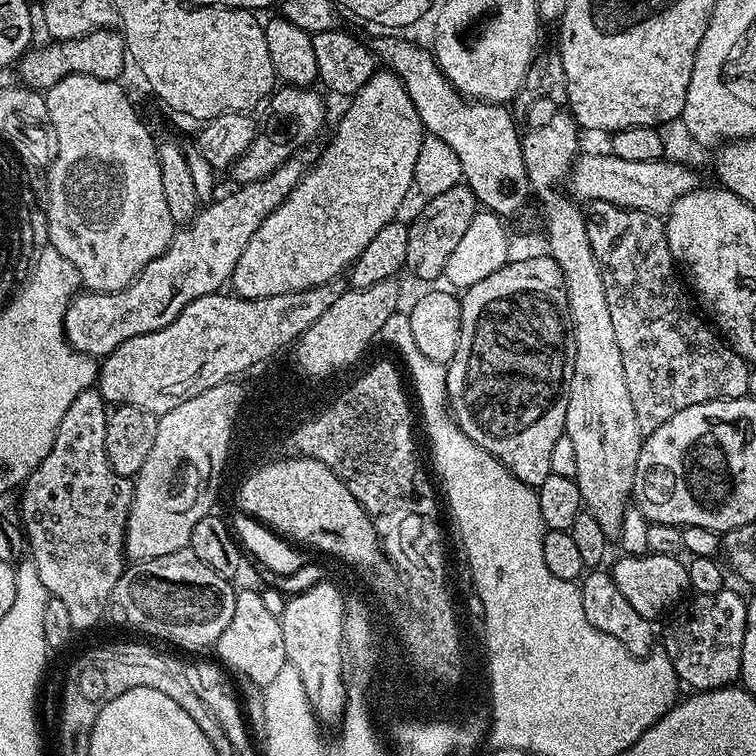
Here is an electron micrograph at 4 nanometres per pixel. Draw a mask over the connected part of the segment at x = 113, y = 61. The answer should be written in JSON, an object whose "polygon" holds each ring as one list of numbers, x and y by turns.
{"polygon":[[103,28,73,40,47,42,41,48,33,47,18,61,18,80,21,85,31,89,47,90,53,88,62,78,74,74,86,74,103,80,121,79,126,64,124,38,119,31]]}

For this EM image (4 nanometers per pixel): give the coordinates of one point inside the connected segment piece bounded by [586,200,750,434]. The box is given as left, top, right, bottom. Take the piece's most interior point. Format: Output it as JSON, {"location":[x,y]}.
{"location":[673,358]}

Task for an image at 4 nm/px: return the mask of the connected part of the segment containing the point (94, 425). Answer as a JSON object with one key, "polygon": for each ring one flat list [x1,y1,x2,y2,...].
{"polygon":[[95,387,82,390,70,404,70,410,66,410,66,420,58,426,50,454,42,458,19,493,19,519,38,578,42,578,42,586,46,586,49,597,60,599,67,607,70,624,76,632,94,627,105,617,110,594,126,567,124,535,134,484,129,477,118,474,114,466,110,466,110,458,106,458,104,427,109,411,109,405]]}

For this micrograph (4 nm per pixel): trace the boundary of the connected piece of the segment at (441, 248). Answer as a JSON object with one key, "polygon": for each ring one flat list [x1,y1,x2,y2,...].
{"polygon":[[461,182,455,184,443,194,431,197,428,204,420,212,420,217,408,224,408,245,406,246,406,258,408,259,407,271,412,271,420,280,440,280,446,270,446,262,450,262,450,254,458,247,462,234,474,222,478,211,476,195,472,193,467,184]]}

